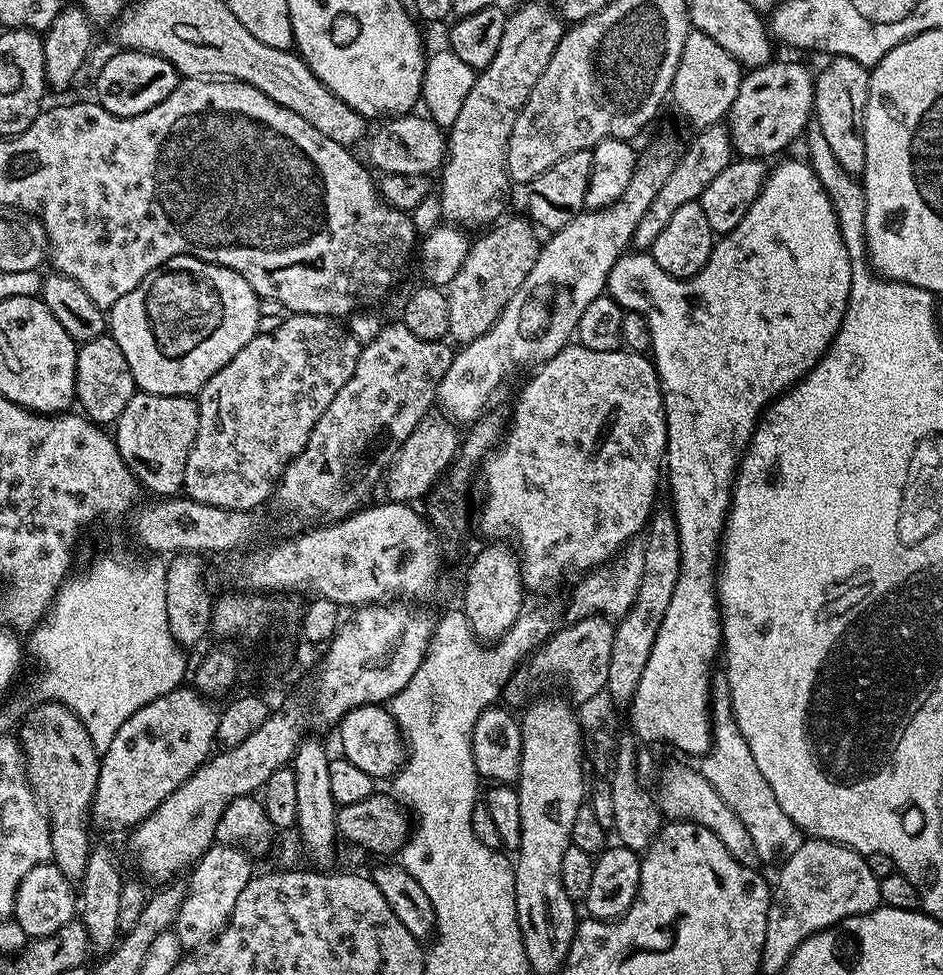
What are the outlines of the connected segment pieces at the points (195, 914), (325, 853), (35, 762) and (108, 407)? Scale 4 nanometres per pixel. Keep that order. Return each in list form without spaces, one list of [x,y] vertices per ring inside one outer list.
[[[216,842],[204,851],[202,859],[196,861],[190,872],[192,878],[186,884],[182,910],[178,910],[174,925],[181,949],[199,950],[211,944],[216,935],[227,928],[238,897],[242,890],[246,890],[246,882],[250,882],[254,875],[247,855],[249,853],[243,847]]]
[[[301,739],[300,747],[297,748],[290,765],[298,782],[298,814],[294,828],[303,849],[320,863],[317,865],[324,866],[324,863],[331,862],[332,855],[336,852],[336,844],[338,845],[336,831],[338,805],[334,794],[330,794],[330,753],[324,749],[322,741],[308,739]]]
[[[44,702],[32,713],[23,717],[18,728],[20,749],[24,751],[24,765],[28,767],[28,780],[32,783],[32,791],[48,813],[48,823],[52,825],[52,859],[51,863],[62,870],[66,879],[79,882],[86,874],[86,862],[92,851],[93,841],[88,841],[90,829],[90,813],[94,790],[98,786],[101,753],[97,752],[94,742],[90,742],[90,734],[81,720],[75,716],[65,704]]]
[[[110,334],[94,338],[79,345],[76,350],[76,398],[79,411],[94,424],[101,426],[115,425],[116,419],[126,410],[126,402],[136,395],[138,389],[130,366],[126,366],[126,357],[118,342]]]

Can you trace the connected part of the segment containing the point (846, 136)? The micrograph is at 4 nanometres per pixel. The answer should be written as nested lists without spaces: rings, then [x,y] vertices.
[[[833,56],[827,61],[821,72],[815,73],[814,79],[814,123],[822,130],[822,138],[830,146],[838,166],[857,178],[863,177],[866,166],[866,138],[864,137],[864,111],[868,97],[869,69],[854,62],[854,58]]]

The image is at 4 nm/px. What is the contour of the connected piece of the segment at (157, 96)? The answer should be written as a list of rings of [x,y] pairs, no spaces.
[[[116,50],[96,76],[95,99],[110,114],[137,116],[162,102],[174,87],[174,69],[170,62],[149,52]]]

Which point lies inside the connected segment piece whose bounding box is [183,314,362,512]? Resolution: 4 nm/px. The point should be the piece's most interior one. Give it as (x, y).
(256, 415)

